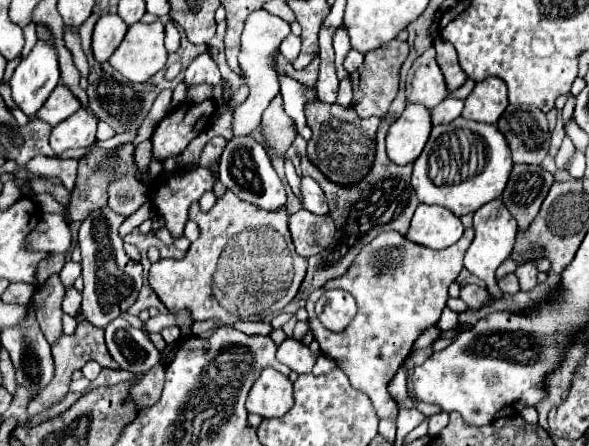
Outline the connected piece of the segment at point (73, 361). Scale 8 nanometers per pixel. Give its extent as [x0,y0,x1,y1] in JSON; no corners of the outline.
[29,313,119,415]

